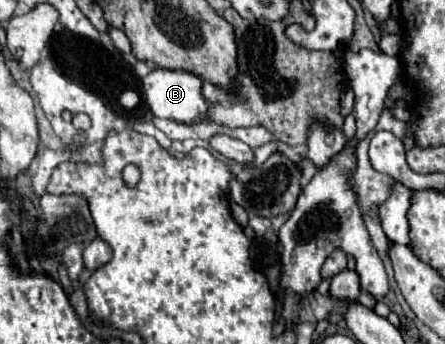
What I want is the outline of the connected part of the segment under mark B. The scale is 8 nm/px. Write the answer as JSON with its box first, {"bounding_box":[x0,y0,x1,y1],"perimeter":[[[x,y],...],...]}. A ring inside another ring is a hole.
{"bounding_box":[143,68,207,122],"perimeter":[[[155,68],[151,70],[145,80],[143,80],[143,92],[145,92],[145,102],[151,108],[151,112],[159,118],[173,118],[175,122],[197,122],[203,120],[207,102],[203,100],[201,94],[201,78],[197,78],[191,72],[179,72],[179,70],[165,70],[165,68]]]}

